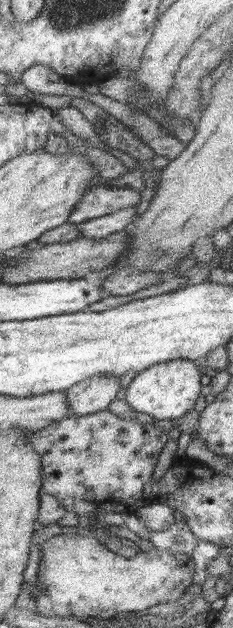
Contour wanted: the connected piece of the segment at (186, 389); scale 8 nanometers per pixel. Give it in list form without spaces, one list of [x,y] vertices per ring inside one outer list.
[[[174,360],[158,364],[137,373],[126,387],[125,401],[135,410],[157,420],[177,420],[194,409],[201,391],[203,372],[193,361]]]

